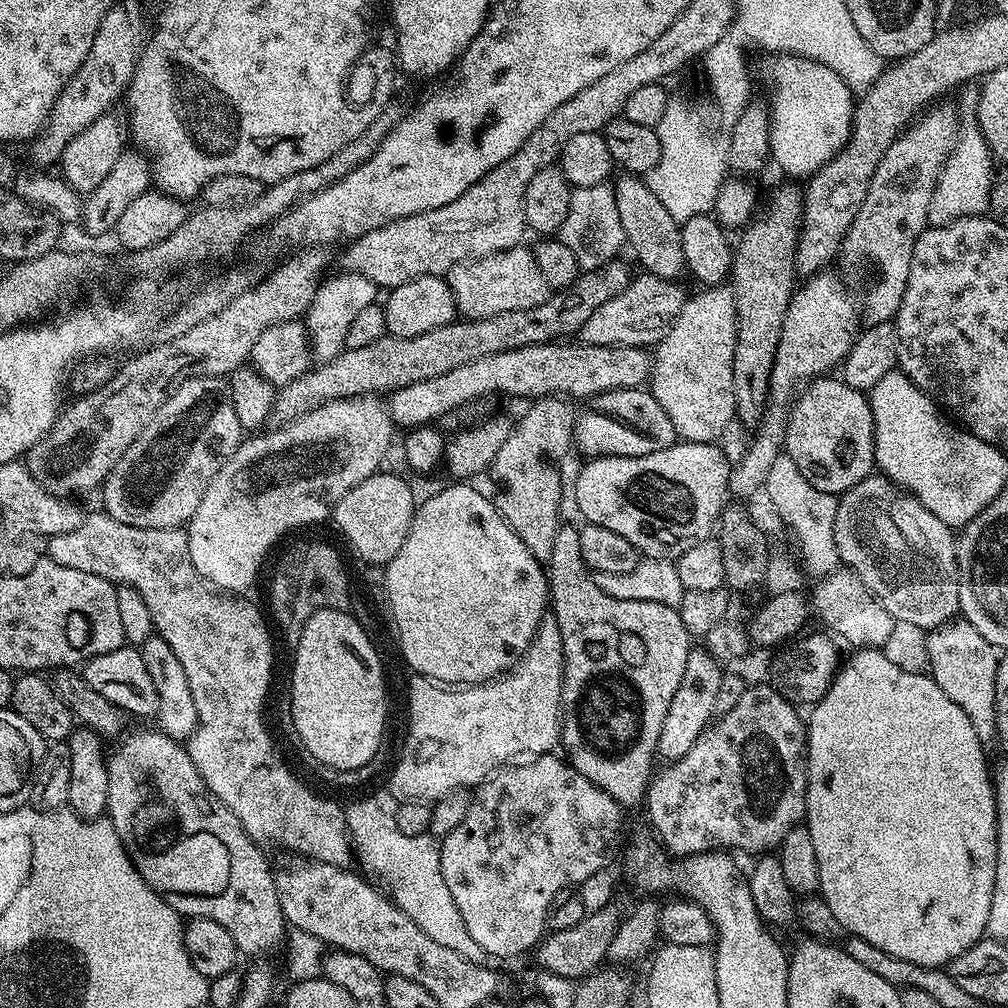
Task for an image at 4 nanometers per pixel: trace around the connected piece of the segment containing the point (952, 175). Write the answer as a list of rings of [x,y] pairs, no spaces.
[[[972,86],[965,87],[958,99],[960,115],[960,132],[956,135],[954,150],[946,158],[940,171],[938,182],[930,198],[928,223],[935,226],[949,224],[967,216],[978,216],[987,213],[992,199],[992,182],[994,179],[994,157],[988,148],[986,138],[976,125],[976,103],[980,97],[979,91]]]

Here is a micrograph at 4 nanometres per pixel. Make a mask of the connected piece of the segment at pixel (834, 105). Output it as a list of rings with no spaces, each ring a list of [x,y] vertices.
[[[768,54],[765,55],[764,61],[760,64],[760,76],[764,79],[764,88],[768,91],[766,103],[768,105],[768,150],[770,153],[771,163],[777,164],[782,171],[785,172],[785,177],[804,176],[803,178],[811,178],[822,166],[826,166],[826,162],[830,162],[830,158],[834,158],[846,146],[846,142],[850,138],[850,130],[852,129],[852,110],[854,107],[854,94],[846,86],[846,82],[842,82],[842,78],[838,78],[838,74],[834,74],[834,70],[830,70],[830,66],[819,64],[813,60],[808,60],[805,56],[793,56],[791,54]]]

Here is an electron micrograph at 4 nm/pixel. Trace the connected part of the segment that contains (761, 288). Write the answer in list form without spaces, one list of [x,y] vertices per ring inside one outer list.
[[[784,182],[784,184],[776,189],[774,189],[767,202],[766,206],[759,213],[756,219],[753,219],[741,233],[742,238],[739,242],[737,241],[735,250],[733,251],[732,259],[732,271],[730,273],[730,287],[734,298],[736,299],[736,341],[734,342],[734,406],[736,407],[735,419],[739,420],[744,424],[745,428],[748,430],[755,430],[760,427],[763,423],[764,417],[769,410],[769,398],[768,391],[770,390],[770,380],[771,380],[771,370],[774,369],[775,362],[775,351],[778,350],[779,335],[782,334],[783,319],[786,318],[786,312],[788,308],[788,303],[792,300],[792,295],[794,293],[794,283],[792,284],[792,278],[797,277],[797,271],[795,269],[796,263],[796,248],[797,248],[797,238],[800,233],[800,220],[801,214],[803,212],[803,191],[798,187],[794,187],[790,182]]]

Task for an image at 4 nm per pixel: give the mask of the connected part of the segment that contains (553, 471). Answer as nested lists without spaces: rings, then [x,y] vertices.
[[[541,396],[533,399],[532,404],[524,412],[524,417],[512,425],[512,433],[502,442],[498,454],[494,454],[494,462],[490,469],[490,477],[496,483],[494,503],[502,518],[512,527],[514,534],[526,542],[530,554],[541,562],[551,557],[551,551],[558,545],[556,531],[560,528],[560,472],[556,467],[564,460],[564,455],[574,448],[574,429],[578,419],[572,413],[573,405],[559,396]]]

